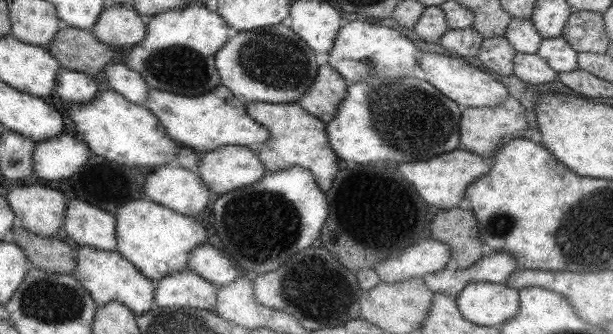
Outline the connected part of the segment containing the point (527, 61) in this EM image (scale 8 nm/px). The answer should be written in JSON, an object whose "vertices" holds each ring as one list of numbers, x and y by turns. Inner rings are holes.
{"vertices":[[515,53,513,58,513,76,530,84,548,84,557,72,552,70,536,53]]}

